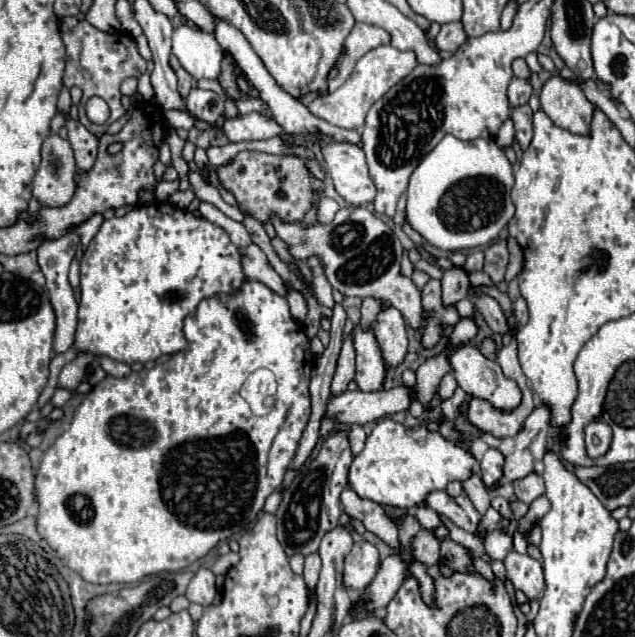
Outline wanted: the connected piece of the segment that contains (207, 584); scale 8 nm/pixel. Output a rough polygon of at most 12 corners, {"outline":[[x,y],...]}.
{"outline":[[201,568],[187,586],[187,600],[209,606],[215,598],[215,576]]}

